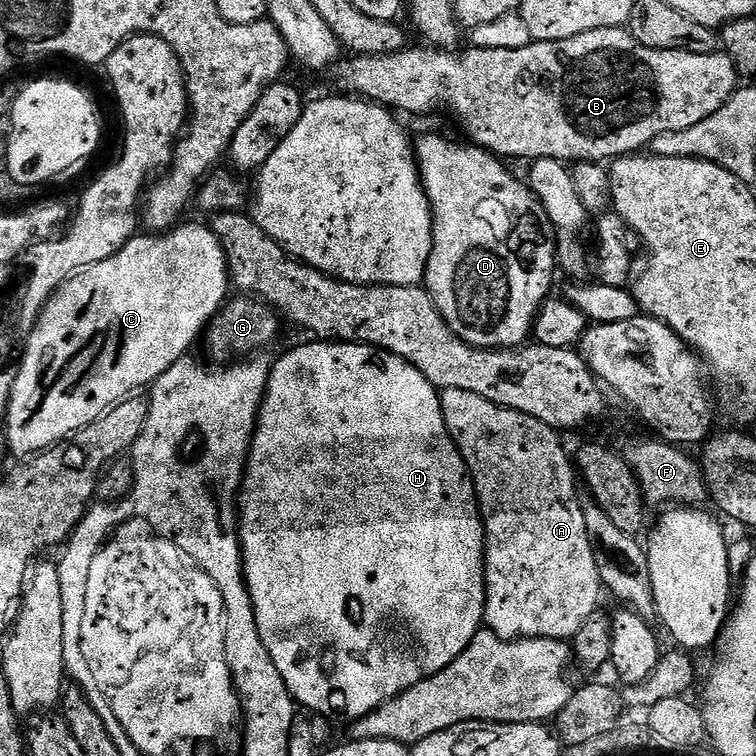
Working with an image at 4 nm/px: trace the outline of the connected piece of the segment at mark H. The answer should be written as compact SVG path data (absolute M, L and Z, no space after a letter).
M312 342L300 344L292 349L273 367L272 377L268 380L268 393L264 395L264 406L260 408L260 418L256 426L256 435L252 437L252 451L246 469L246 491L242 496L242 559L243 576L248 581L249 591L256 607L258 631L268 650L268 656L278 666L286 686L301 709L309 708L312 714L333 712L336 716L349 716L349 721L361 720L366 714L378 710L388 700L398 694L418 686L426 678L446 670L470 646L484 624L484 604L486 601L486 520L482 515L482 504L476 501L476 488L472 485L473 473L469 461L459 443L450 431L444 410L440 405L440 392L410 362L381 348L372 348L368 344L346 344L343 342Z

